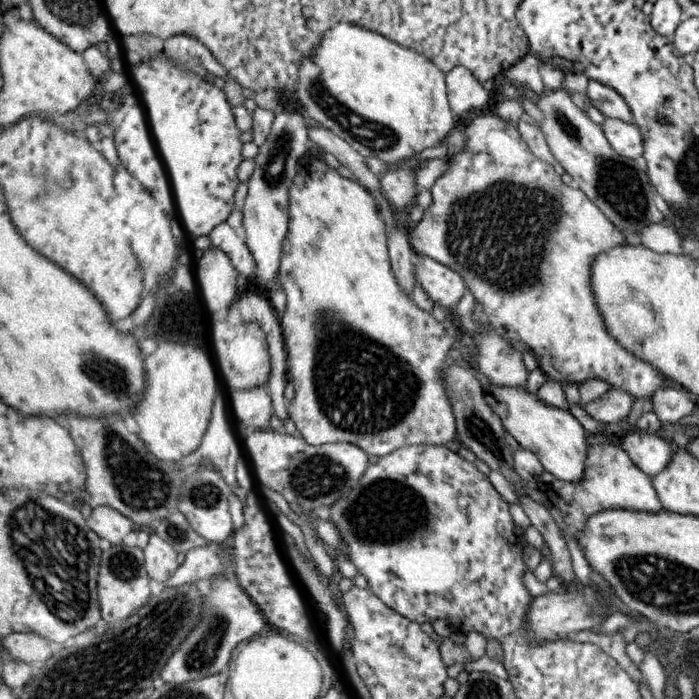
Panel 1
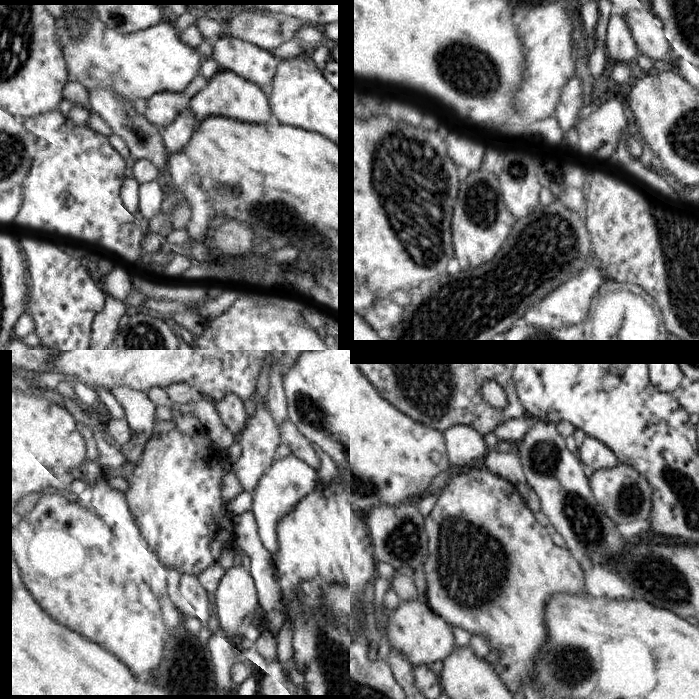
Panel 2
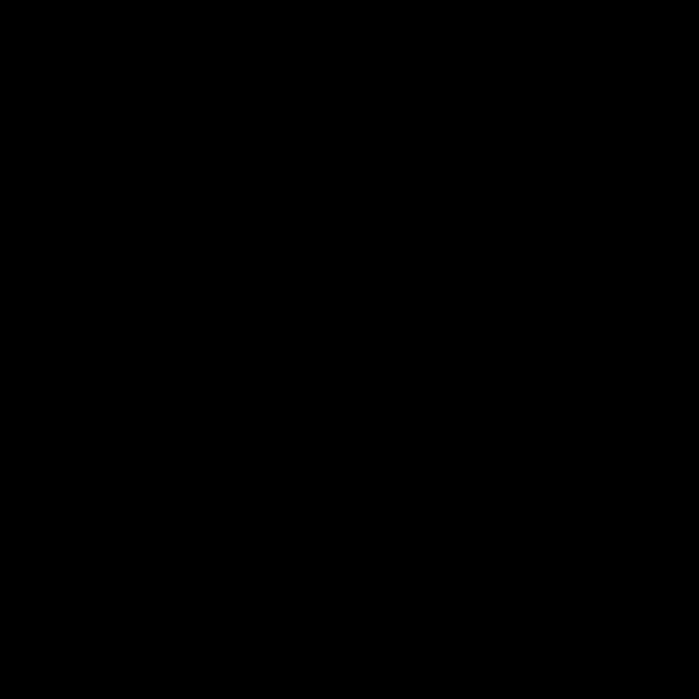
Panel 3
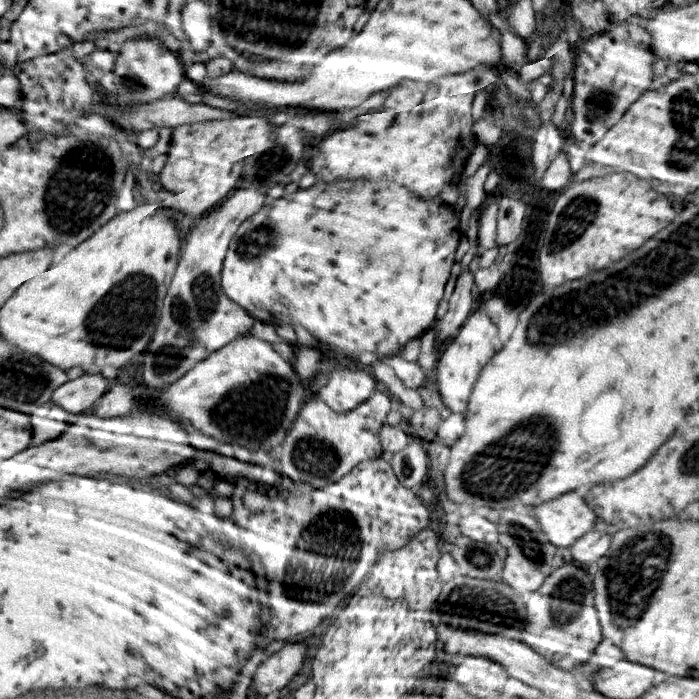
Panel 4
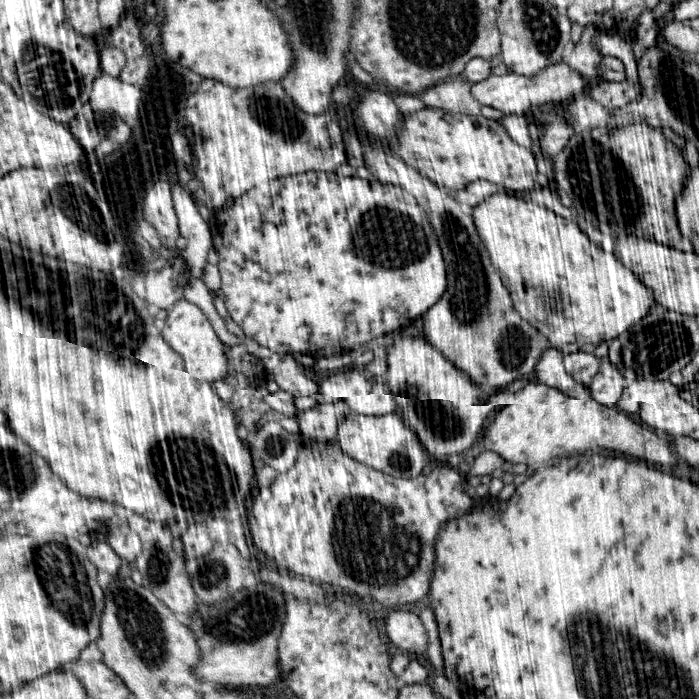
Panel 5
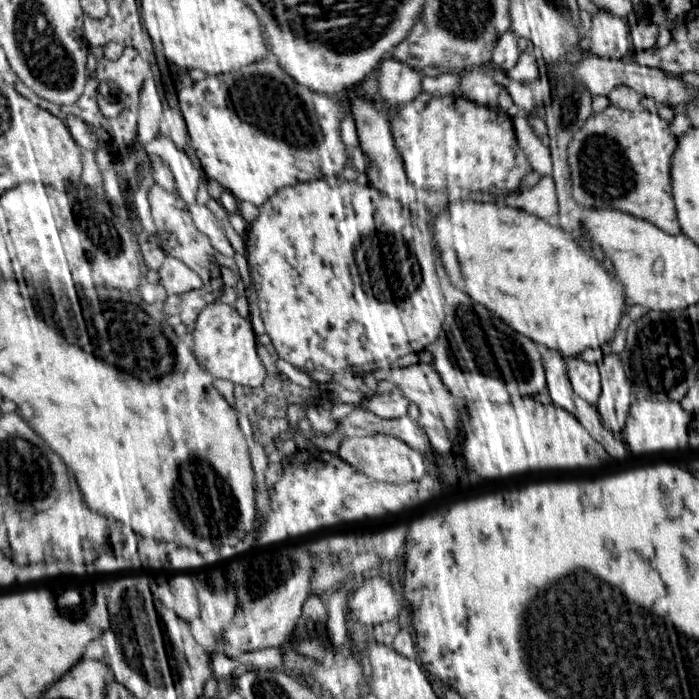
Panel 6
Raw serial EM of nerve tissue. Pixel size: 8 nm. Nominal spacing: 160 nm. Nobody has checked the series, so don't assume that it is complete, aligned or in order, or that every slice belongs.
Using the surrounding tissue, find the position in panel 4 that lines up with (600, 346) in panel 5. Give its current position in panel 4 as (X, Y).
(72, 364)

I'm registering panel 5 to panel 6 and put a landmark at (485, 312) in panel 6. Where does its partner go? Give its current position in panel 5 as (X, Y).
(488, 283)

